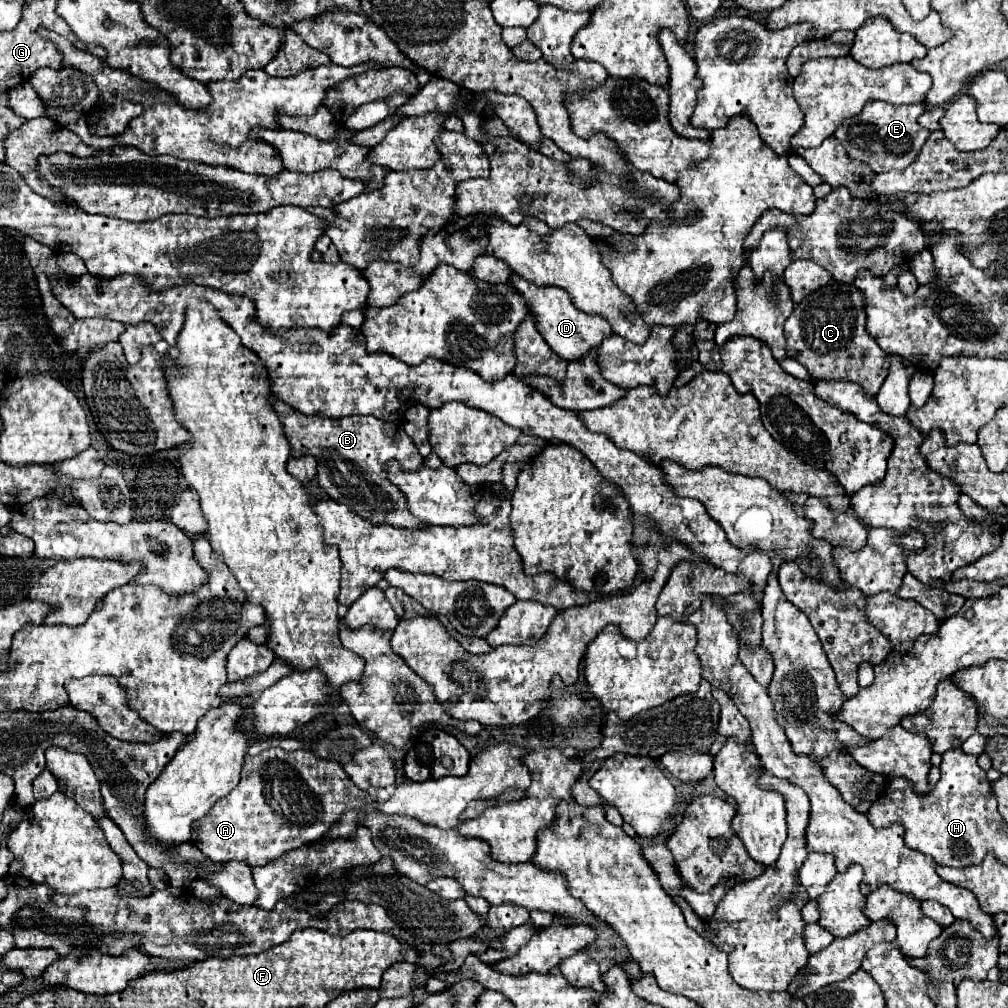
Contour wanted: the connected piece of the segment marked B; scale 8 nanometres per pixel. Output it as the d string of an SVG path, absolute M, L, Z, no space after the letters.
M274 400L274 410L280 412L284 436L292 444L292 456L310 454L318 460L320 486L332 500L346 504L352 512L364 516L372 524L392 524L400 528L430 526L410 514L406 496L388 480L386 462L396 460L402 470L416 470L424 460L400 422L382 422L374 416L322 420L322 416L302 416L300 412L294 412L294 408L286 408L280 400Z

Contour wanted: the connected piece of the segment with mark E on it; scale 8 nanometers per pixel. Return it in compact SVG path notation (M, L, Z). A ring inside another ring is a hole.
M868 102L866 108L850 118L844 120L842 126L834 132L834 136L842 142L846 152L866 162L874 172L888 172L888 170L904 170L922 150L924 142L930 136L930 130L918 124L918 118L924 112L924 104L910 104L910 106L890 106L888 102Z

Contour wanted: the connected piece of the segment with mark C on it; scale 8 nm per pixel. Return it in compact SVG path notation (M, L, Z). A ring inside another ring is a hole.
M830 282L806 296L794 306L794 312L784 324L784 334L788 340L788 356L806 366L814 378L854 382L870 396L878 392L886 378L886 352L866 332L864 294L854 284Z

